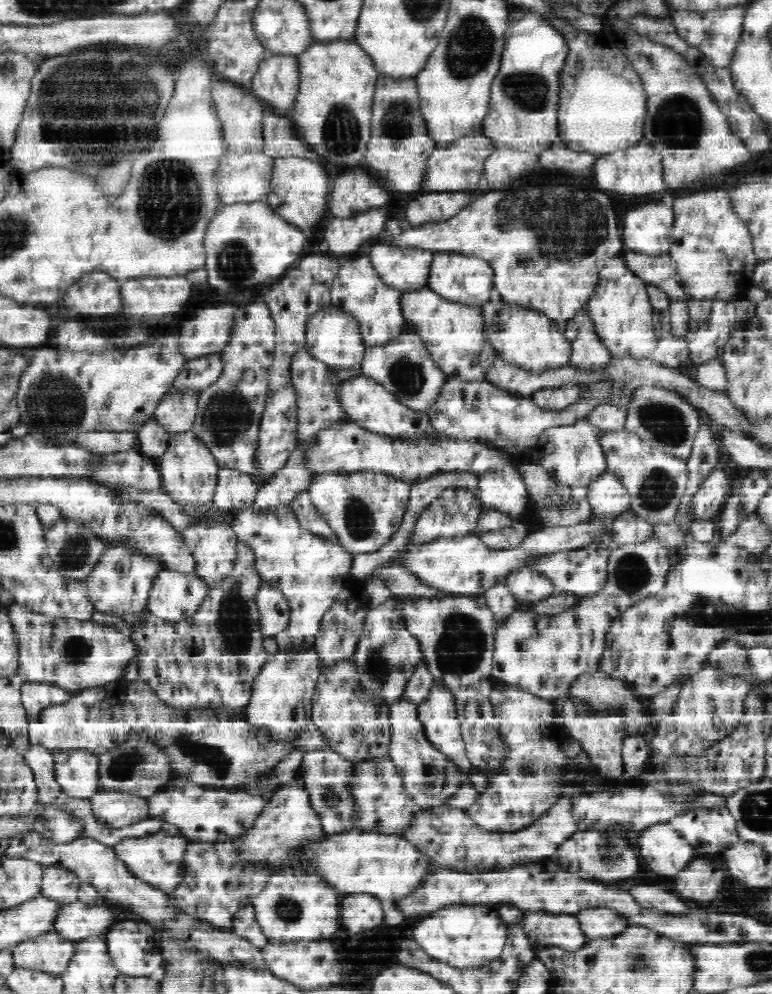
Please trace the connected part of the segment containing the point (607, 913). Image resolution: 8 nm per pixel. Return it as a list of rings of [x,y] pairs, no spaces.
[[[586,908],[577,914],[587,938],[608,938],[612,934],[620,934],[630,926],[630,920],[618,914],[612,908]]]

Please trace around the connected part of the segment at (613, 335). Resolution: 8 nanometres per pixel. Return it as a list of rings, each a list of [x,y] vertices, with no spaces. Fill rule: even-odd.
[[[630,269],[626,270],[620,278],[602,278],[596,296],[590,298],[588,308],[590,317],[596,323],[596,333],[610,349],[612,357],[641,357],[652,356],[658,348],[654,333],[653,316],[655,309],[648,293],[649,284]]]

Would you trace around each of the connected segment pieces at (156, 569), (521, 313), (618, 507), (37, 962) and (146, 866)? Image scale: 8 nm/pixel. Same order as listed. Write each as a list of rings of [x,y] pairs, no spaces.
[[[120,538],[114,542],[106,542],[100,560],[84,583],[96,611],[128,619],[130,616],[136,617],[147,608],[154,580],[164,570],[167,569],[161,556],[152,556],[143,552],[137,546],[137,542],[131,538]]]
[[[488,302],[484,305],[484,313],[486,313],[486,321],[488,321],[488,335],[491,337],[491,343],[494,345],[494,349],[504,357],[504,360],[536,371],[556,369],[572,362],[572,341],[566,338],[565,332],[554,326],[552,318],[544,316],[542,312],[536,312],[533,309],[524,310],[520,306],[508,304],[508,302]]]
[[[609,470],[589,484],[589,501],[596,515],[617,518],[631,508],[628,487]]]
[[[55,929],[18,942],[13,952],[15,968],[32,968],[60,975],[74,956],[76,943],[76,940],[65,938]]]
[[[160,830],[142,837],[124,838],[112,848],[115,855],[126,863],[130,872],[166,893],[170,892],[172,886],[176,886],[180,882],[183,870],[182,856],[184,856],[186,845],[187,841],[183,836],[170,836],[168,832]]]

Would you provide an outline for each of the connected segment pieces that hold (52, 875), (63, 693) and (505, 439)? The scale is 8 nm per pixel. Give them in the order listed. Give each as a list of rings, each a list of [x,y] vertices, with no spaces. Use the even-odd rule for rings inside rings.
[[[59,864],[44,865],[41,893],[55,898],[60,903],[72,903],[79,900],[80,883],[80,877],[73,870]]]
[[[24,681],[21,686],[21,699],[30,717],[38,716],[48,706],[67,703],[77,694],[52,682]]]
[[[450,374],[445,376],[436,400],[428,405],[426,410],[434,429],[456,441],[480,443],[491,449],[494,446],[508,444],[536,447],[537,439],[546,428],[575,424],[578,420],[584,419],[594,409],[594,402],[600,400],[604,392],[616,386],[618,385],[610,383],[591,385],[587,401],[580,401],[563,411],[552,413],[542,411],[531,397],[510,393],[500,388],[500,385],[492,384],[490,379],[464,380],[459,374]]]

